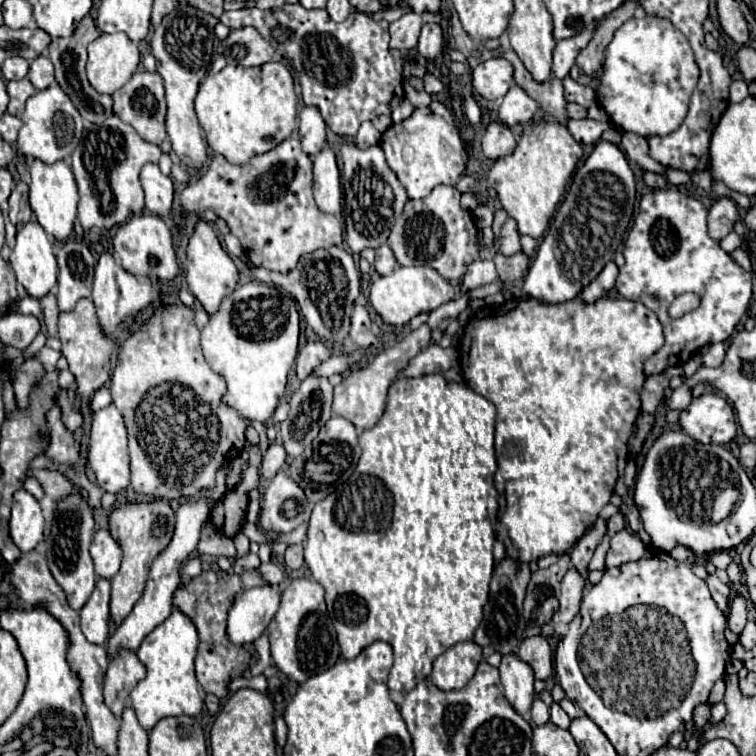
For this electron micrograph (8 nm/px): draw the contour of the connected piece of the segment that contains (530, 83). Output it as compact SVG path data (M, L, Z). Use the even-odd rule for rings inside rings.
M512 49L506 51L504 57L514 65L516 83L520 87L524 87L526 93L530 97L534 97L548 115L552 115L556 121L566 121L566 113L564 113L566 101L564 101L564 95L562 95L562 81L550 79L550 81L538 83L538 81L534 81L534 77L530 77L528 69L522 65L522 61L518 59L518 55Z

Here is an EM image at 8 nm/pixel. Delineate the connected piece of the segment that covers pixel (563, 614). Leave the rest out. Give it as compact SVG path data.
M572 567L566 571L562 579L562 595L560 595L560 609L554 615L554 621L564 621L570 623L574 615L580 609L582 603L582 589L584 589L586 579Z

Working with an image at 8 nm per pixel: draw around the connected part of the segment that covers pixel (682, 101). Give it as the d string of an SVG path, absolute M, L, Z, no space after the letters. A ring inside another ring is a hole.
M644 15L626 21L614 33L614 39L606 49L604 65L606 69L600 75L600 87L596 91L598 103L608 113L612 125L620 133L632 131L642 137L650 137L650 135L668 135L680 127L680 123L688 113L688 99L696 87L700 71L694 63L694 53L690 49L690 43L668 19Z

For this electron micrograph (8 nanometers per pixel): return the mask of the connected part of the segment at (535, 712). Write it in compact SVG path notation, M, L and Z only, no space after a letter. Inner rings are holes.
M536 699L532 703L532 711L530 711L530 717L536 725L544 725L548 721L548 705L542 701L542 699Z

